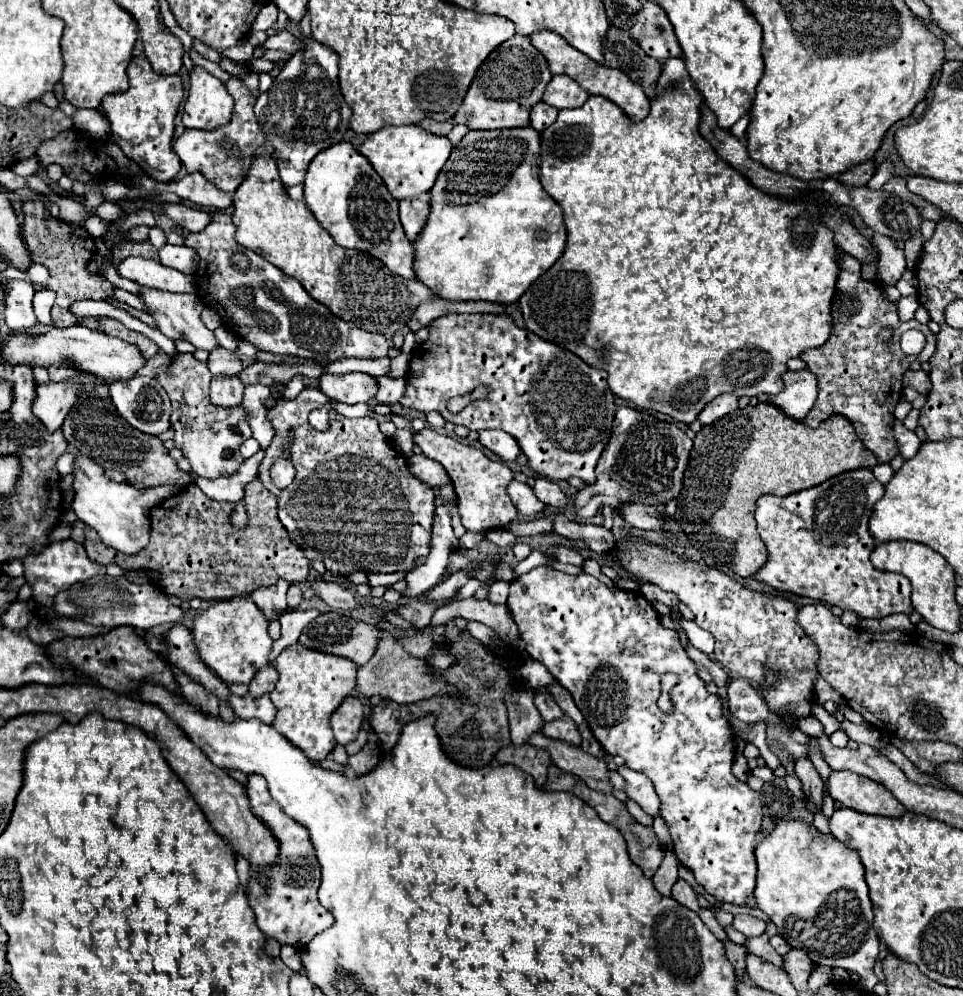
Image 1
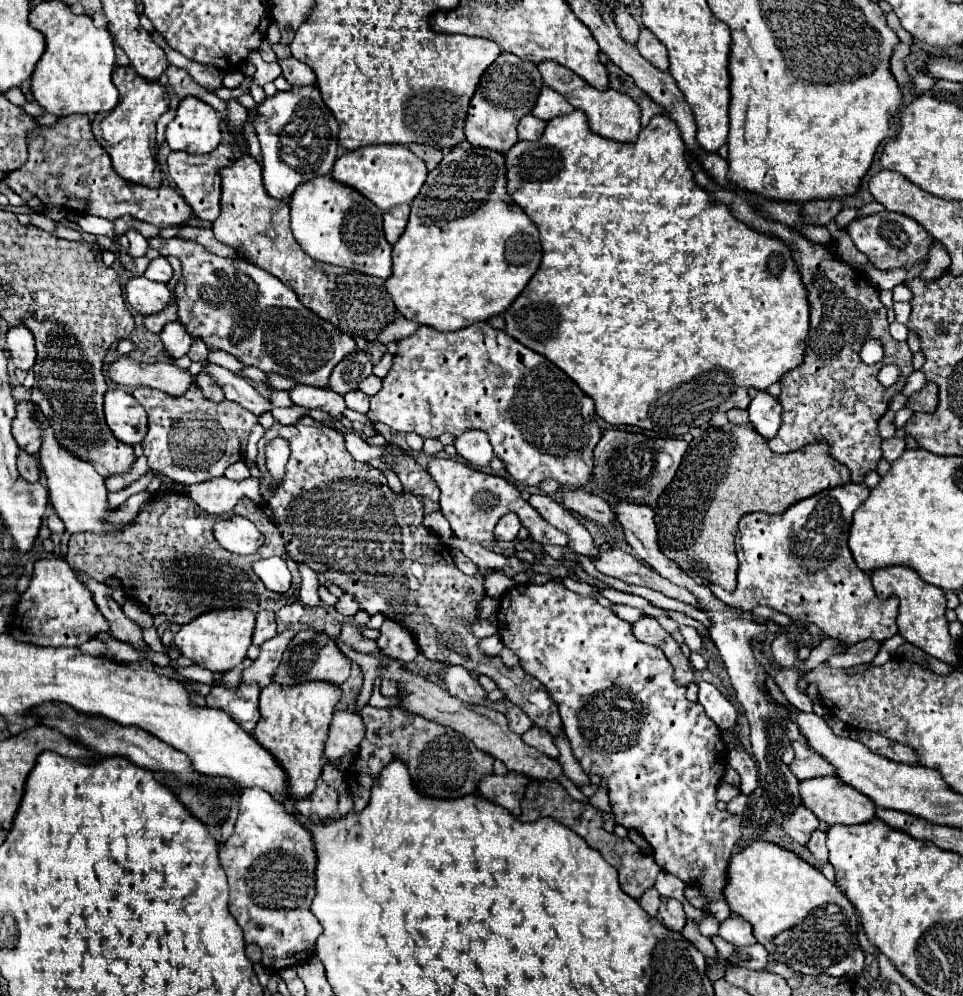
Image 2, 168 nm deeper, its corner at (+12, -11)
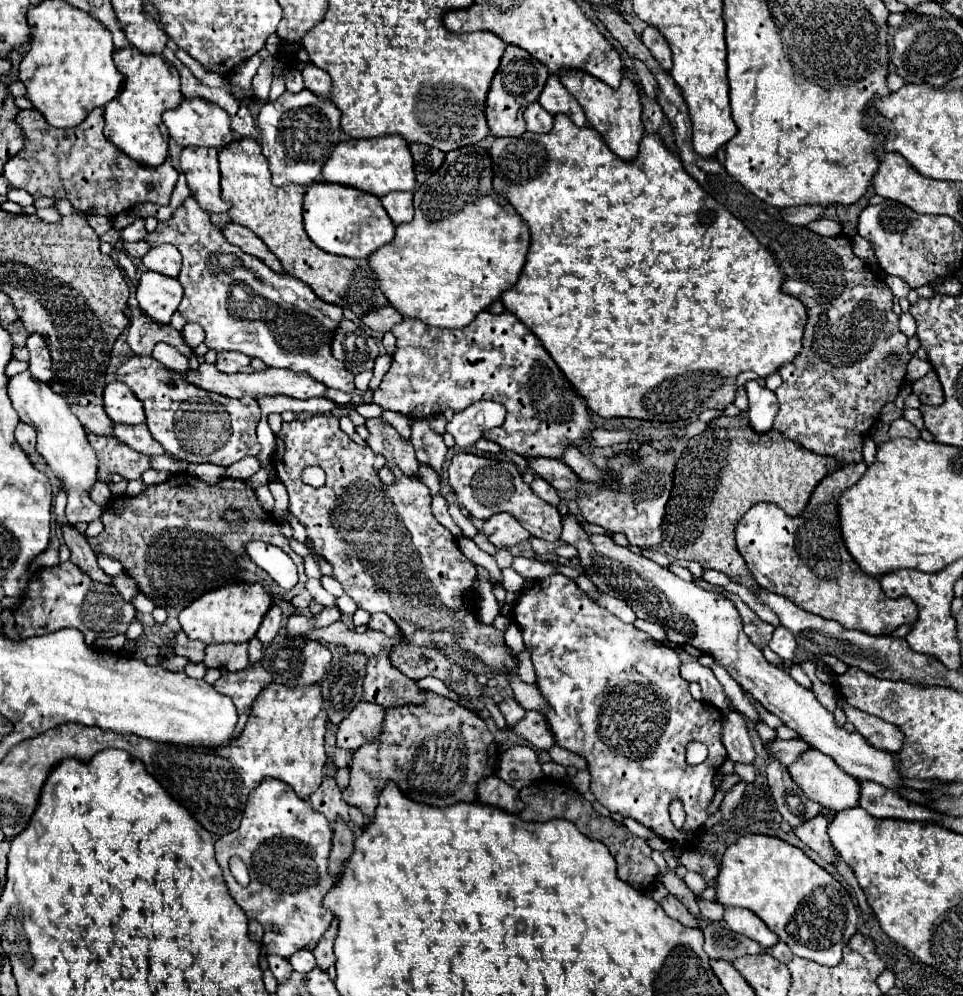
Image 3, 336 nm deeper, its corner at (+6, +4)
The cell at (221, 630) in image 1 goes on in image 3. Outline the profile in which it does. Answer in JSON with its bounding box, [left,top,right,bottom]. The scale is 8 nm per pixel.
[178,584,272,644]

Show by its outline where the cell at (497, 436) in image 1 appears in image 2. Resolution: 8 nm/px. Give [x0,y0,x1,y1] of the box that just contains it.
[454,429,494,465]

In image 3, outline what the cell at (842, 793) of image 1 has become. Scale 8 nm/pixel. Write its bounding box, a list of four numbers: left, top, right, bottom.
[790,750,860,810]

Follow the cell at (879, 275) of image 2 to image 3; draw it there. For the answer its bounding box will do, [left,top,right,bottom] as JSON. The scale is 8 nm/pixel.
[882,274,908,298]

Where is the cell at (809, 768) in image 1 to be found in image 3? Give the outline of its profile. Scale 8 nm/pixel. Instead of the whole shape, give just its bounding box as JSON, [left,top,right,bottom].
[794,814,832,862]

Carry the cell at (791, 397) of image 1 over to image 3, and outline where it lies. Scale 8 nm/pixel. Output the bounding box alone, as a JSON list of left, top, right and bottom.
[744,380,778,432]

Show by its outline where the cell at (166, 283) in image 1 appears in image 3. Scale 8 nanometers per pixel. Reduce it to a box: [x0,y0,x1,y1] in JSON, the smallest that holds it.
[136,270,182,324]

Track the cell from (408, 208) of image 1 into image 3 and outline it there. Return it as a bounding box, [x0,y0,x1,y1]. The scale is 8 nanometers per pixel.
[382,192,414,226]

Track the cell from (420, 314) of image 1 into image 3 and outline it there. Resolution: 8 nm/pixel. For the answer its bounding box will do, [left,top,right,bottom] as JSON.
[362,306,404,332]

